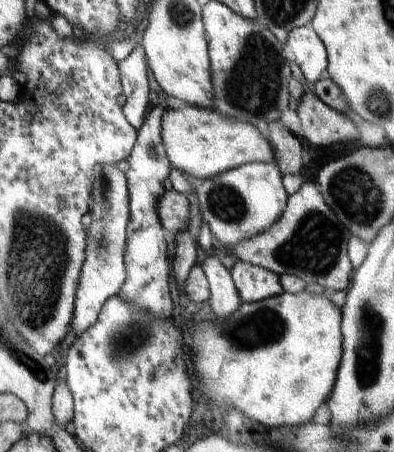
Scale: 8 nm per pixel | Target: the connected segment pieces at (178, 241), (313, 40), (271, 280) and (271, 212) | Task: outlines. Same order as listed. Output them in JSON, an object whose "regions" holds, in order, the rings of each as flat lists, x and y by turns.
{"regions":[[[187,228,175,234,175,255,173,260,174,276,181,291,185,293,185,280,189,270,196,264,198,250]],[[310,24,293,28,288,33,286,48,308,82,314,84,325,76,327,50]],[[237,261,230,272,243,303,260,302,285,291,280,284,279,275,265,268]],[[246,163,212,178,198,180,195,192,199,213,212,236,216,236,225,247,268,231,282,216,289,196,282,182,283,176,274,165]]]}

